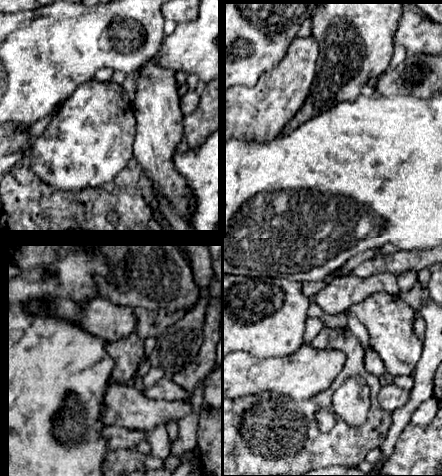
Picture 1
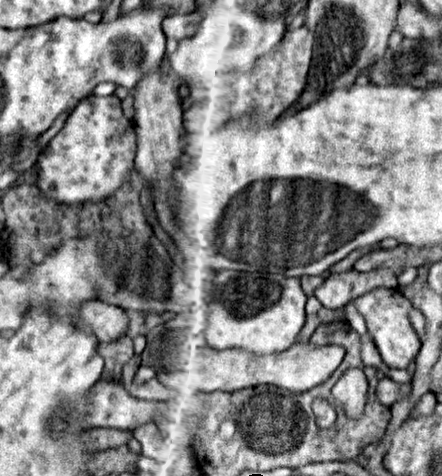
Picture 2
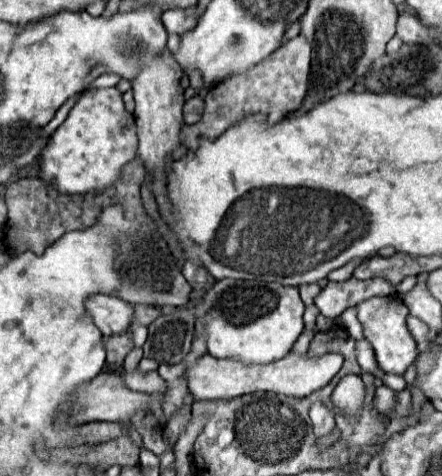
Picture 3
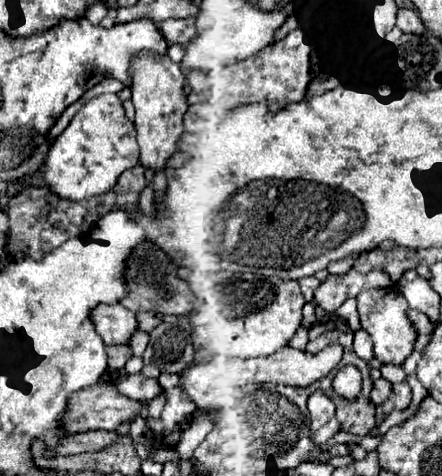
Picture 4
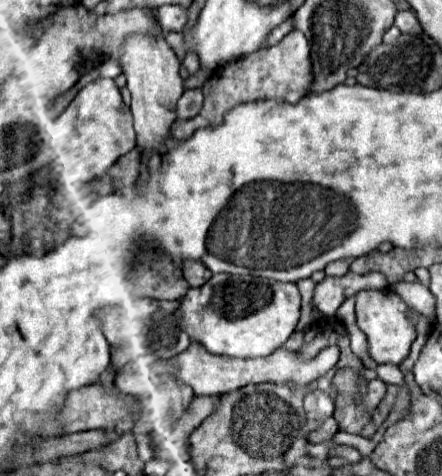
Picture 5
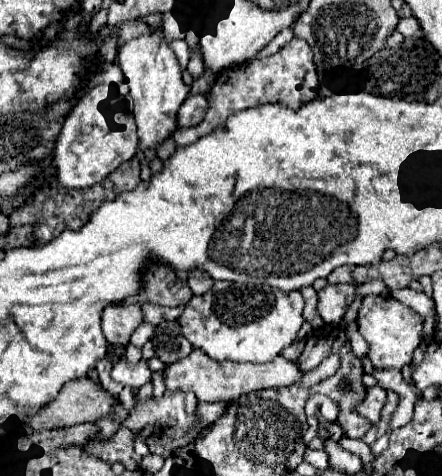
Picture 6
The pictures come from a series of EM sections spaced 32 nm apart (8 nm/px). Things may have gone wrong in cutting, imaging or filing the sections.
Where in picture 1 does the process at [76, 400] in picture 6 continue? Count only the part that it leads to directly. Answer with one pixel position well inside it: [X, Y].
[124, 406]

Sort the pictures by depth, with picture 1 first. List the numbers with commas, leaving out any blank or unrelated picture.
1, 2, 3, 4, 5, 6

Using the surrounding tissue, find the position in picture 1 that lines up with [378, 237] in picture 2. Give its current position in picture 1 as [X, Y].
[378, 243]

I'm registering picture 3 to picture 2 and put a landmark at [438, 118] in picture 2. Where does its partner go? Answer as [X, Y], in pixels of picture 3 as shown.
[436, 125]

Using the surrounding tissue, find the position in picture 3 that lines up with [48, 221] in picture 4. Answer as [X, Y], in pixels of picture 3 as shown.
[47, 213]

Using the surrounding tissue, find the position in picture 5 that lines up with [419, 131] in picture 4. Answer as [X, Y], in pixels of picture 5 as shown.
[417, 132]

